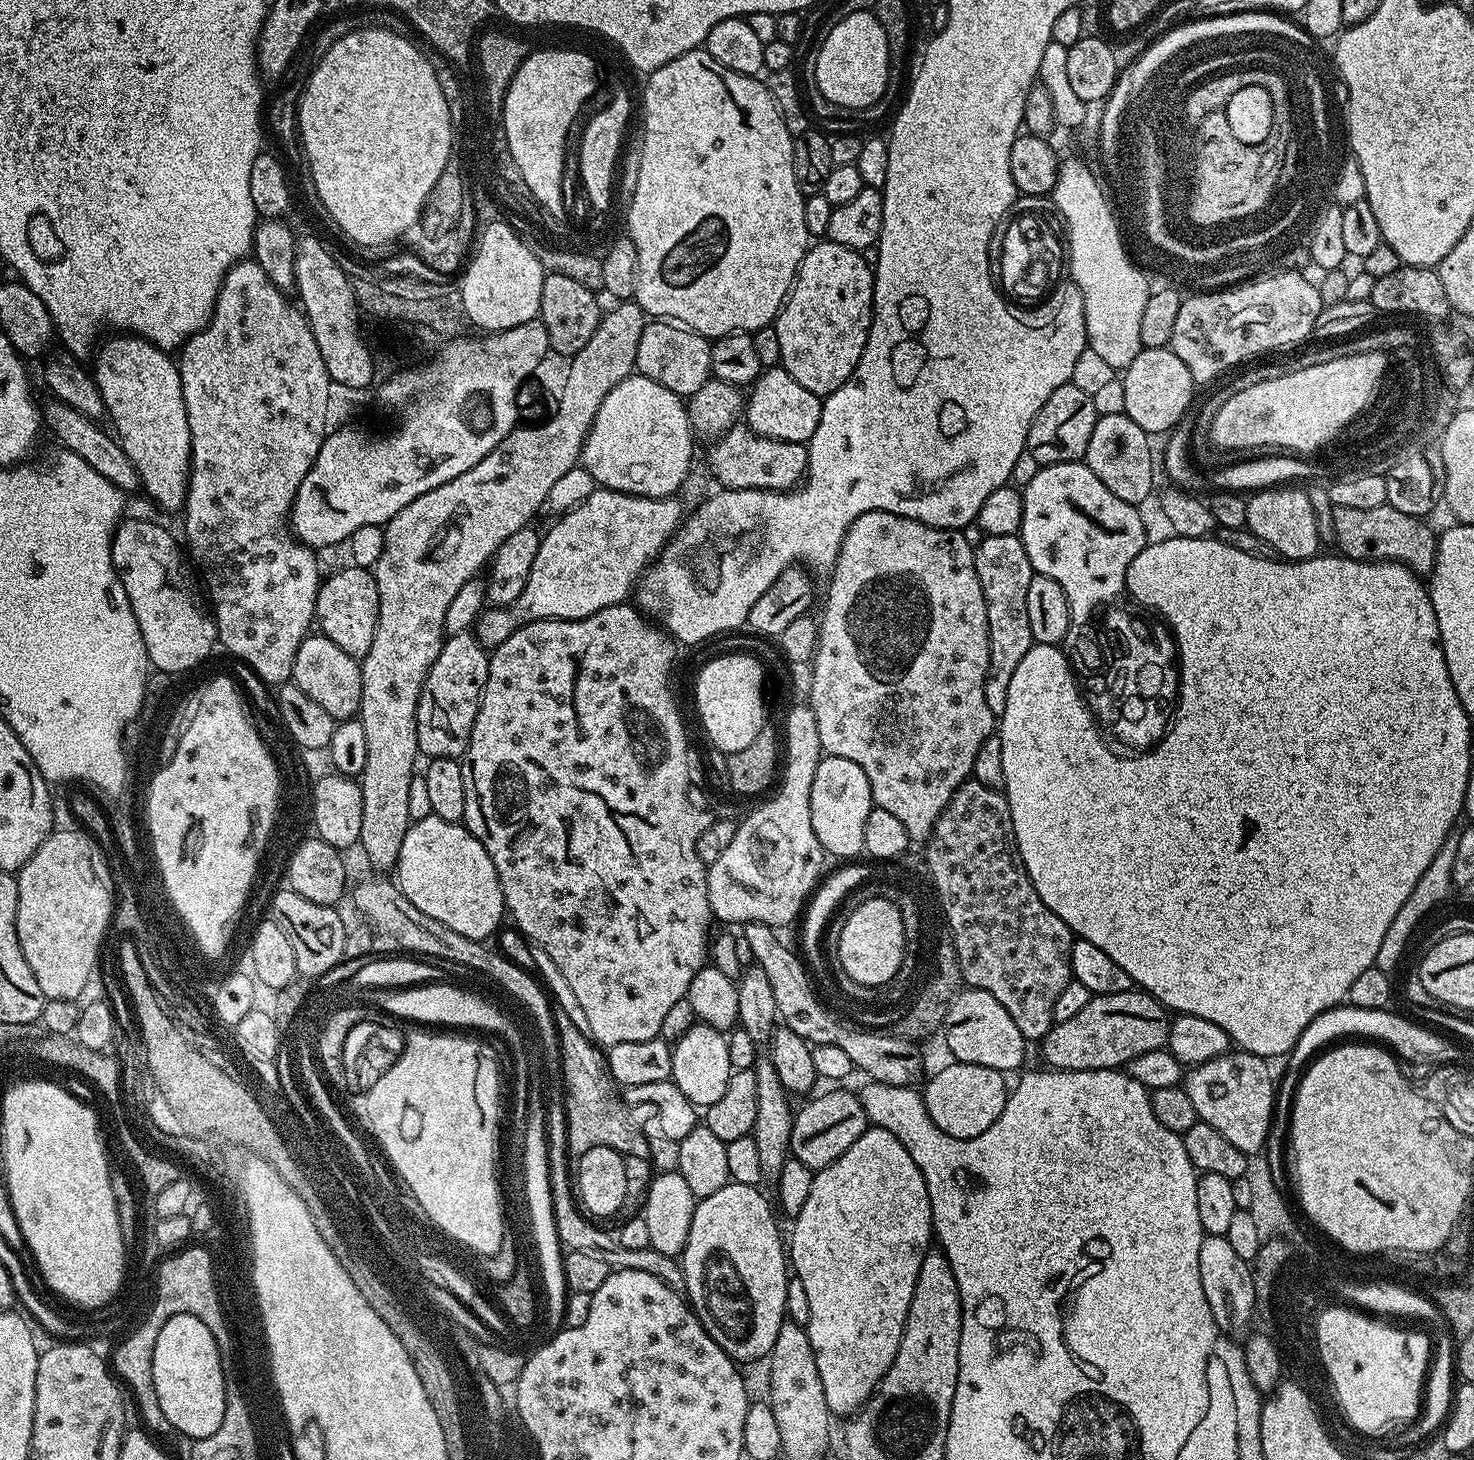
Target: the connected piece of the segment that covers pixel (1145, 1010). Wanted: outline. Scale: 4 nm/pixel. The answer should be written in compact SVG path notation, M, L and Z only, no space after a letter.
M1149 992L1093 996L1085 1008L1067 1022L1056 1024L1045 1034L1044 1060L1049 1069L1085 1072L1091 1068L1123 1069L1138 1054L1158 1050L1168 1043L1169 1009Z

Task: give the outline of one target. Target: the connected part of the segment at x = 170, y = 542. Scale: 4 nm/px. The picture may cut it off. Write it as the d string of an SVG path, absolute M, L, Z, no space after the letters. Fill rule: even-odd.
M121 519L112 535L114 570L130 598L130 610L138 618L149 665L158 671L179 674L202 663L212 647L217 647L216 622L206 607L197 577L192 577L184 565L185 553L182 548L180 553L175 538L152 520L128 519Z

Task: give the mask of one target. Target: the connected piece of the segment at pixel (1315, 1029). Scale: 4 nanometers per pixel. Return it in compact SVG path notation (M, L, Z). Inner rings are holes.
M1337 1006L1324 1012L1318 1018L1314 1018L1314 1022L1310 1022L1310 1026L1306 1026L1306 1030L1302 1030L1298 1042L1286 1057L1288 1069L1285 1070L1284 1077L1281 1080L1279 1077L1278 1080L1276 1103L1272 1114L1272 1130L1268 1134L1266 1145L1269 1166L1274 1173L1281 1173L1280 1171L1284 1168L1284 1160L1286 1164L1286 1137L1289 1135L1292 1122L1292 1101L1296 1098L1296 1089L1300 1086L1300 1078L1306 1071L1306 1065L1317 1053L1327 1049L1329 1045L1341 1038L1367 1038L1369 1041L1379 1042L1391 1049L1404 1062L1410 1056L1422 1056L1428 1062L1428 1052L1436 1052L1436 1048L1440 1048L1440 1037L1431 1027L1419 1028L1414 1021L1407 1020L1406 1017L1399 1016L1398 1013L1392 1011L1382 1008L1362 1010L1351 1006Z

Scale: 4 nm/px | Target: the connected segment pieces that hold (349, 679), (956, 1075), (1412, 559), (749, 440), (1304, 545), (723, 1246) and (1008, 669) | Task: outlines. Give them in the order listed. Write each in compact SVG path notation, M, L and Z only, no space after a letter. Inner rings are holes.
M309 634L298 646L298 654L294 654L291 683L297 684L302 690L302 694L310 694L310 698L314 698L314 702L318 702L318 706L322 706L322 710L326 710L326 714L330 714L333 720L337 722L351 720L359 713L362 702L360 666L361 661L357 657L346 654L346 650L334 646L334 642L330 642L330 638L326 638L322 634Z
M948 1062L948 1065L922 1088L924 1105L938 1130L959 1140L974 1138L990 1130L998 1114L1002 1114L1010 1091L1010 1084L1004 1080L1007 1080L1005 1073L990 1070L990 1066Z
M1393 504L1373 506L1370 510L1354 510L1350 506L1341 508L1333 507L1330 519L1334 522L1334 534L1336 535L1335 547L1352 560L1393 560L1396 564L1404 564L1411 572L1417 574L1431 573L1436 561L1437 533L1432 533L1432 528L1419 516L1402 514Z
M737 423L711 445L708 468L716 475L721 489L769 488L772 492L791 490L803 481L808 471L808 450L803 444L766 438L747 423Z
M1300 486L1261 488L1247 497L1246 528L1254 535L1270 542L1277 557L1285 560L1309 560L1321 551L1318 521L1307 491Z
M729 1182L726 1186L722 1186L722 1190L716 1191L714 1194L710 1194L706 1197L706 1199L699 1201L696 1205L696 1209L694 1210L694 1218L690 1222L690 1238L686 1238L686 1246L684 1247L684 1251L682 1253L682 1267L684 1270L685 1276L685 1293L686 1299L691 1306L692 1310L696 1313L696 1317L700 1319L700 1323L704 1325L704 1328L710 1334L710 1338L714 1338L714 1342L718 1342L718 1346L722 1346L722 1350L727 1354L727 1356L737 1362L745 1362L750 1360L762 1359L767 1357L772 1350L772 1347L775 1344L775 1339L778 1338L779 1328L782 1326L786 1319L786 1313L784 1307L786 1306L786 1298L788 1297L788 1281L790 1279L790 1264L786 1259L786 1244L780 1241L780 1228L776 1225L776 1216L777 1213L774 1211L772 1213L772 1208L768 1205L768 1200L764 1196L760 1196L761 1189L759 1187L753 1186L751 1184L734 1184Z
M1019 535L984 536L981 544L975 545L976 569L978 582L982 582L982 594L986 598L986 618L990 634L990 666L986 674L986 706L992 713L1000 717L1006 710L1006 693L1010 691L1010 678L1014 678L1014 670L1022 658L1026 658L1026 650L1033 646L1030 634L1030 614L1026 614L1026 594L1030 590L1030 582L1034 575L1030 558L1026 558L1026 546L1020 541Z

